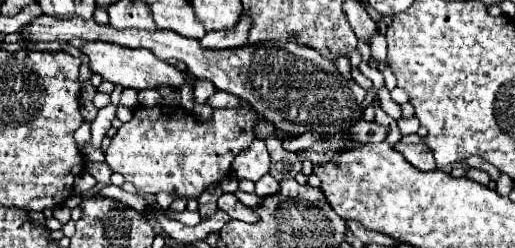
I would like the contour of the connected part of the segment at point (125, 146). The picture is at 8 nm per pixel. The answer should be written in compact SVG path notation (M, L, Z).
M248 104L218 108L206 122L180 106L138 106L134 118L122 124L112 138L110 148L106 150L106 162L112 172L122 174L124 180L132 182L144 196L154 196L164 190L174 192L178 198L198 198L208 186L220 182L230 172L232 160L240 152L248 150L254 140L256 124L258 116Z

